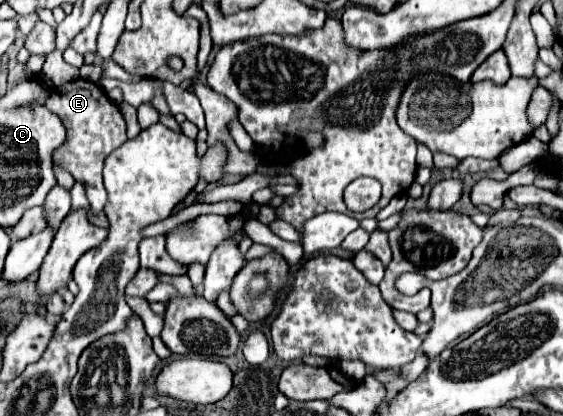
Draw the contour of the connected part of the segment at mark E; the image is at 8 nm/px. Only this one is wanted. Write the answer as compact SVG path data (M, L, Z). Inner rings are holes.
M76 79L56 87L50 97L44 101L44 107L62 119L66 127L66 141L54 151L52 161L58 163L60 169L68 171L76 181L80 181L86 189L86 197L94 211L102 211L106 203L106 189L102 183L102 167L104 159L118 149L126 137L126 123L118 111L118 107L108 99L104 89L92 81Z

